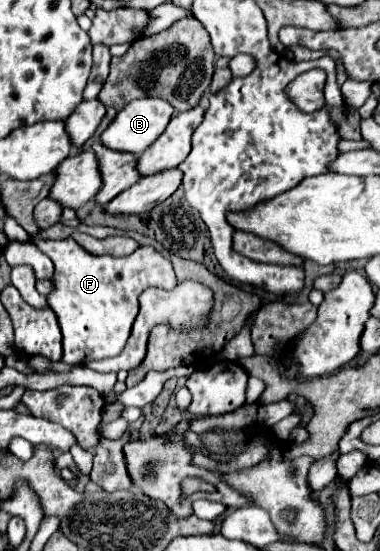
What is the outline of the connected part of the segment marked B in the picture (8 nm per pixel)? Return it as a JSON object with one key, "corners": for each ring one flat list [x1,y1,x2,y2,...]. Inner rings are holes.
{"corners":[[145,97,145,99,131,101,123,111,117,113,117,117,111,121,111,125,103,131,101,141,103,141,103,145,107,145,115,151,127,151,127,153,133,153,139,157,165,131,173,111,175,109,165,99,157,99,157,97]]}

